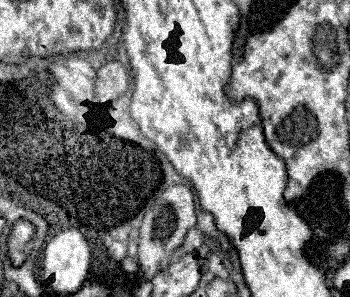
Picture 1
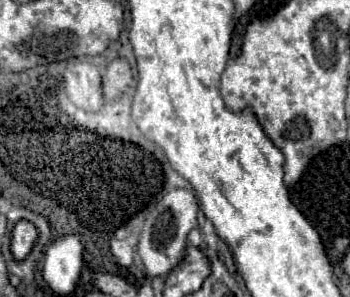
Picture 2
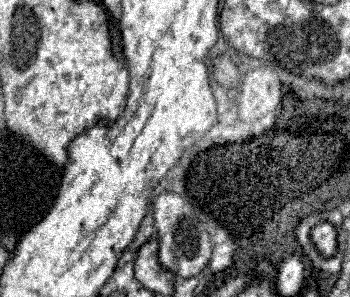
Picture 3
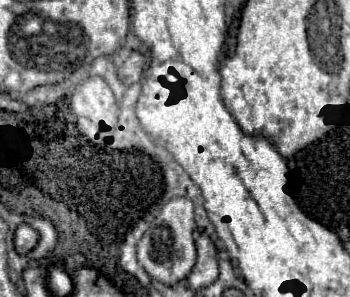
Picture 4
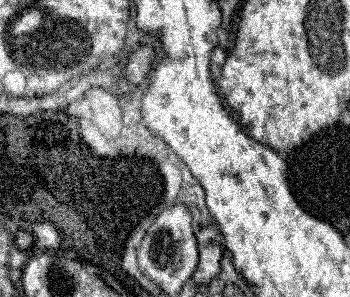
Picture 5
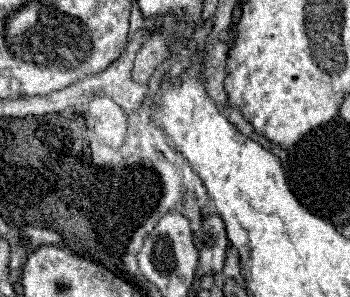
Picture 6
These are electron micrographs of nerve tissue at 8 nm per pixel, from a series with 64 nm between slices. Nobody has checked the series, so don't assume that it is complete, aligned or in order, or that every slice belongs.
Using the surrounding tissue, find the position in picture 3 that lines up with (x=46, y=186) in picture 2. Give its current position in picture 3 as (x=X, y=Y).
(x=303, y=186)

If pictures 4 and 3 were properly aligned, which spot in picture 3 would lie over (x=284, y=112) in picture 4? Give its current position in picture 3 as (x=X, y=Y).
(x=65, y=112)

